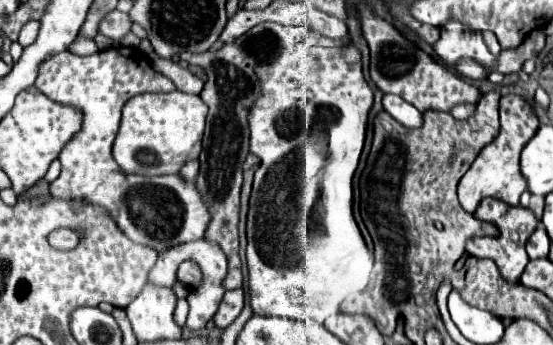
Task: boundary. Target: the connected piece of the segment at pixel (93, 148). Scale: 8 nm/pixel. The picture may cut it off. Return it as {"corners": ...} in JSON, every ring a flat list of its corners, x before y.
{"corners":[[116,47,96,51,88,57,78,57,70,51,48,57,38,67,34,83,50,99,80,107,84,125,78,137,60,153,62,173,50,183,50,193,58,199,84,199,108,209,118,227,134,241,150,245,158,251,184,241,202,239,210,223,210,211,204,203,196,183,184,181,178,173,144,177,126,175,112,157,112,143,116,139,122,107,128,99,140,93,170,93,174,83,150,67,148,57,134,47]]}

